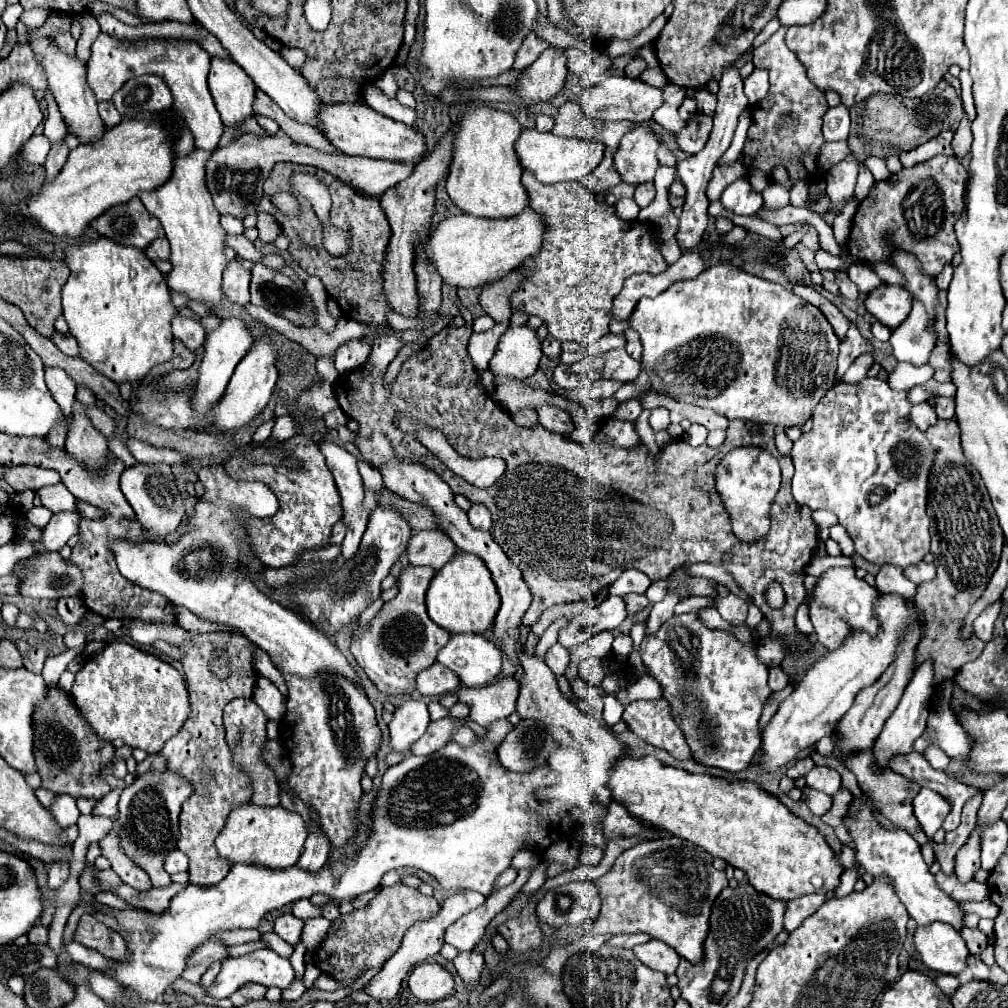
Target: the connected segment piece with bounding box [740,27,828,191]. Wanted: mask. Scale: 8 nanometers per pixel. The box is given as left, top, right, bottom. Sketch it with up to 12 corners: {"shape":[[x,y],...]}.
{"shape":[[780,27],[740,153],[788,191],[819,174],[828,111]]}

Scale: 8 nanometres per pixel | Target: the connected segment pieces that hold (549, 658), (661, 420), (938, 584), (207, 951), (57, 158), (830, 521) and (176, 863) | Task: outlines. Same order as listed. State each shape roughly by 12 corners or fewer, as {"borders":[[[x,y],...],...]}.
{"borders":[[[560,643],[548,649],[544,661],[552,673],[564,675],[570,655]],[[656,407],[650,413],[654,433],[670,425],[670,411]],[[958,421],[926,437],[936,581],[916,591],[918,663],[936,683],[976,661],[962,637],[1002,553],[988,491]],[[206,941],[186,961],[182,979],[200,983],[206,969],[226,959],[226,945]],[[64,139],[52,145],[46,167],[46,179],[56,173],[66,163],[68,145]],[[812,511],[818,527],[832,527],[836,515],[828,511]],[[174,849],[164,859],[164,869],[172,875],[188,869],[188,857]]]}

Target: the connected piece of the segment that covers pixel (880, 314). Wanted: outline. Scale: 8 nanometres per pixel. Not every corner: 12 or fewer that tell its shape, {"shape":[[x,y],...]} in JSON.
{"shape":[[900,285],[868,293],[866,311],[896,329],[912,309]]}

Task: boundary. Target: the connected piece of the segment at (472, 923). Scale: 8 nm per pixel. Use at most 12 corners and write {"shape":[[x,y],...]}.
{"shape":[[524,883],[494,891],[446,929],[446,943],[470,951]]}

